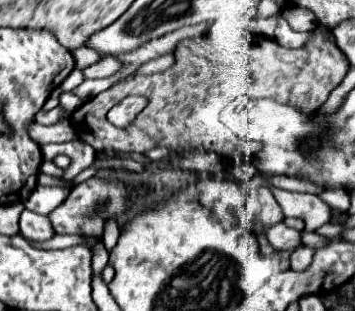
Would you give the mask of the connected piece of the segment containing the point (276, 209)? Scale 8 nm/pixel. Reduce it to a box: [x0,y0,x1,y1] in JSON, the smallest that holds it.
[258,187,284,231]

